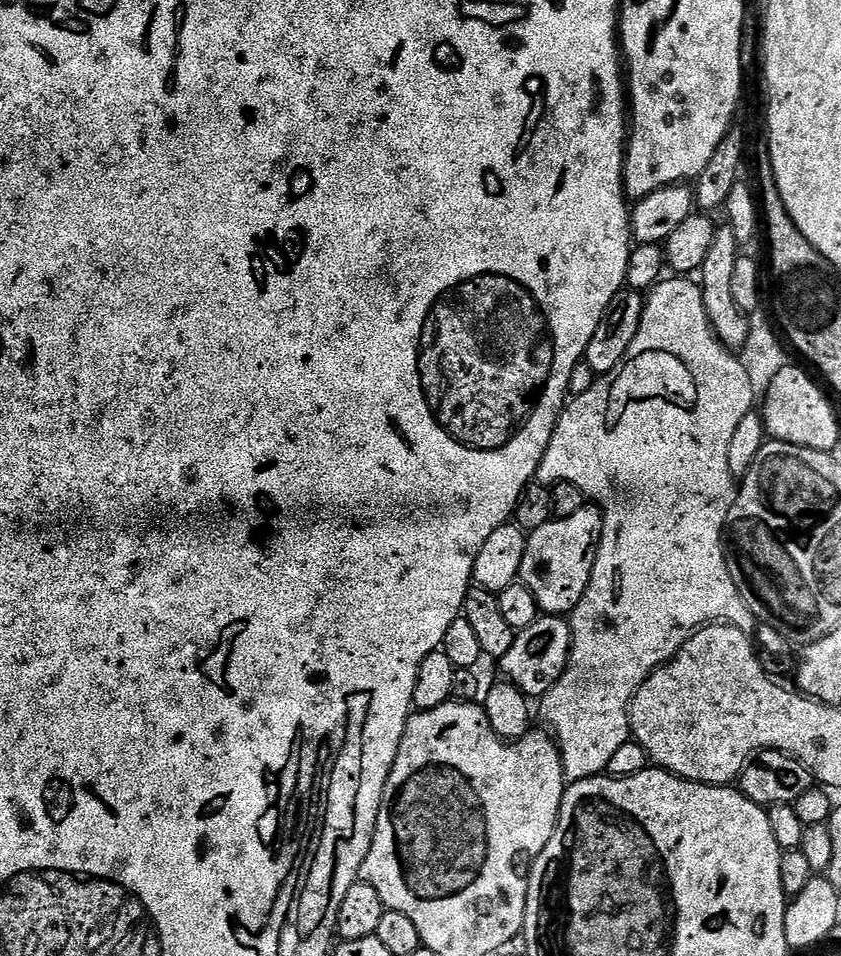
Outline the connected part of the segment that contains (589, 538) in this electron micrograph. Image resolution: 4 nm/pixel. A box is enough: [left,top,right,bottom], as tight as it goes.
[519,502,604,617]

